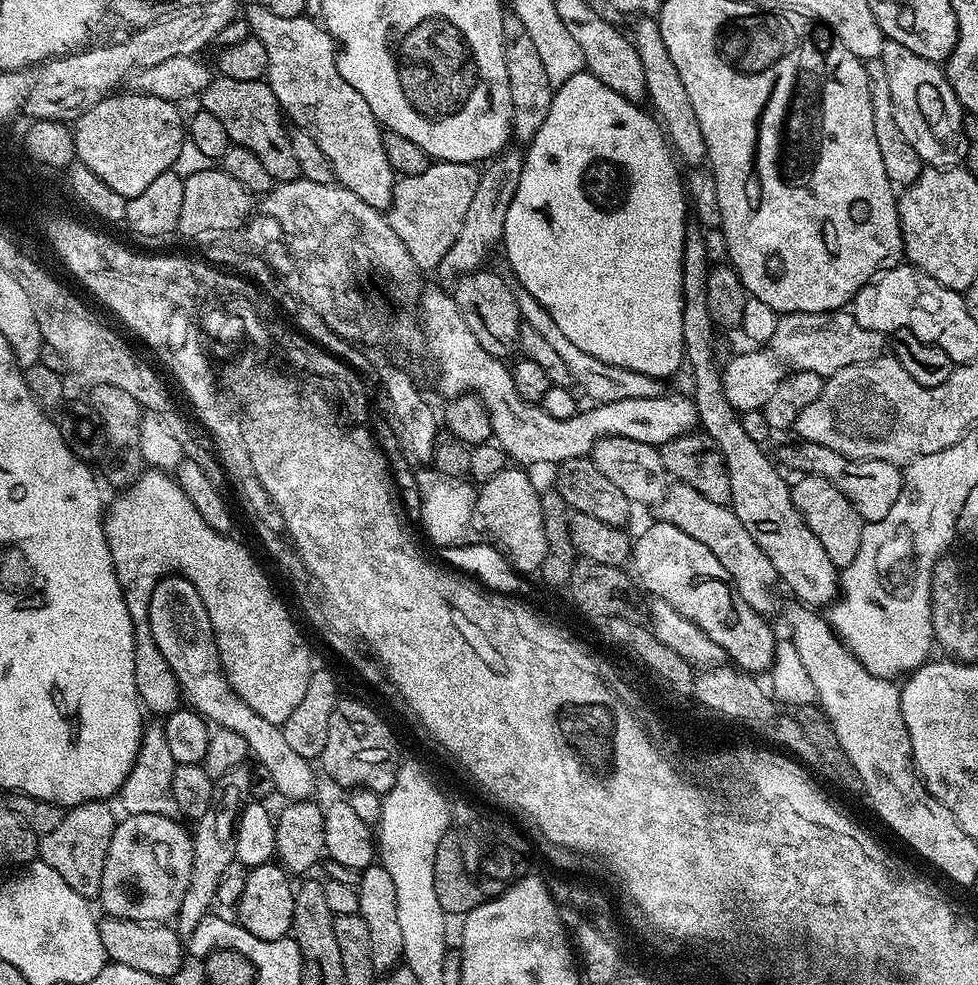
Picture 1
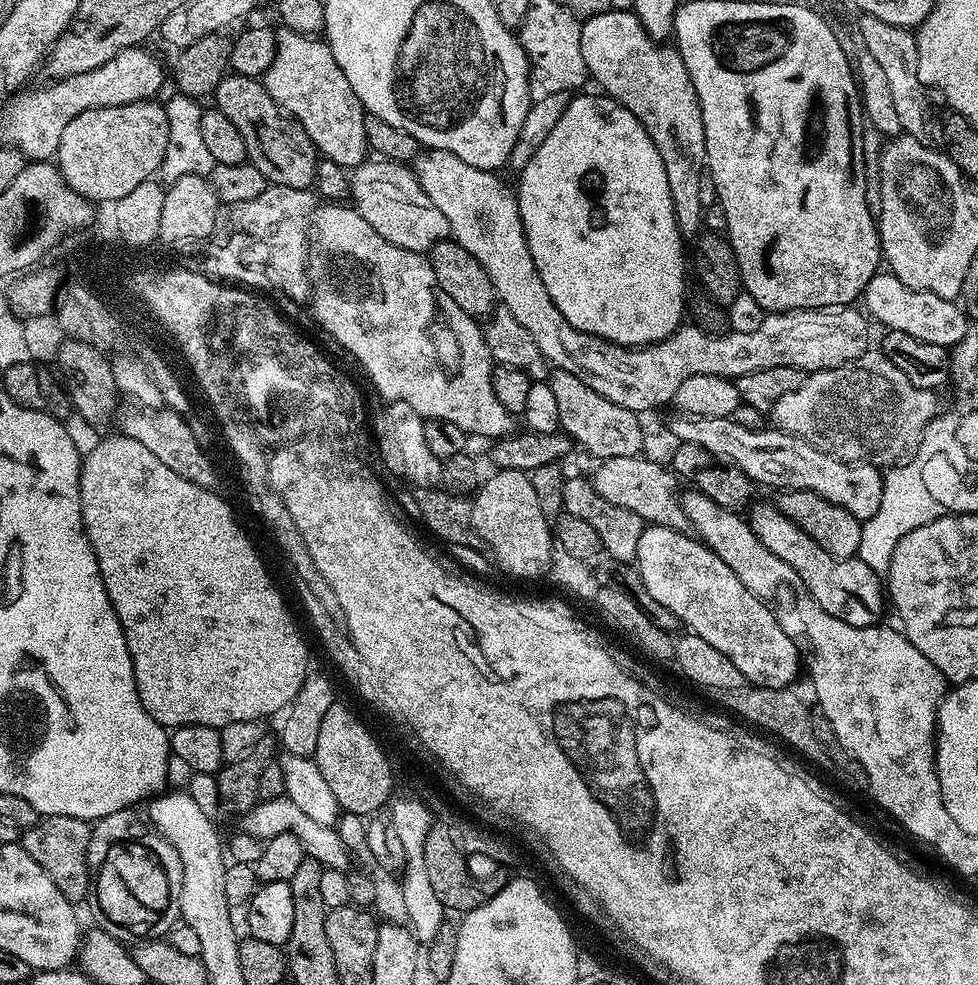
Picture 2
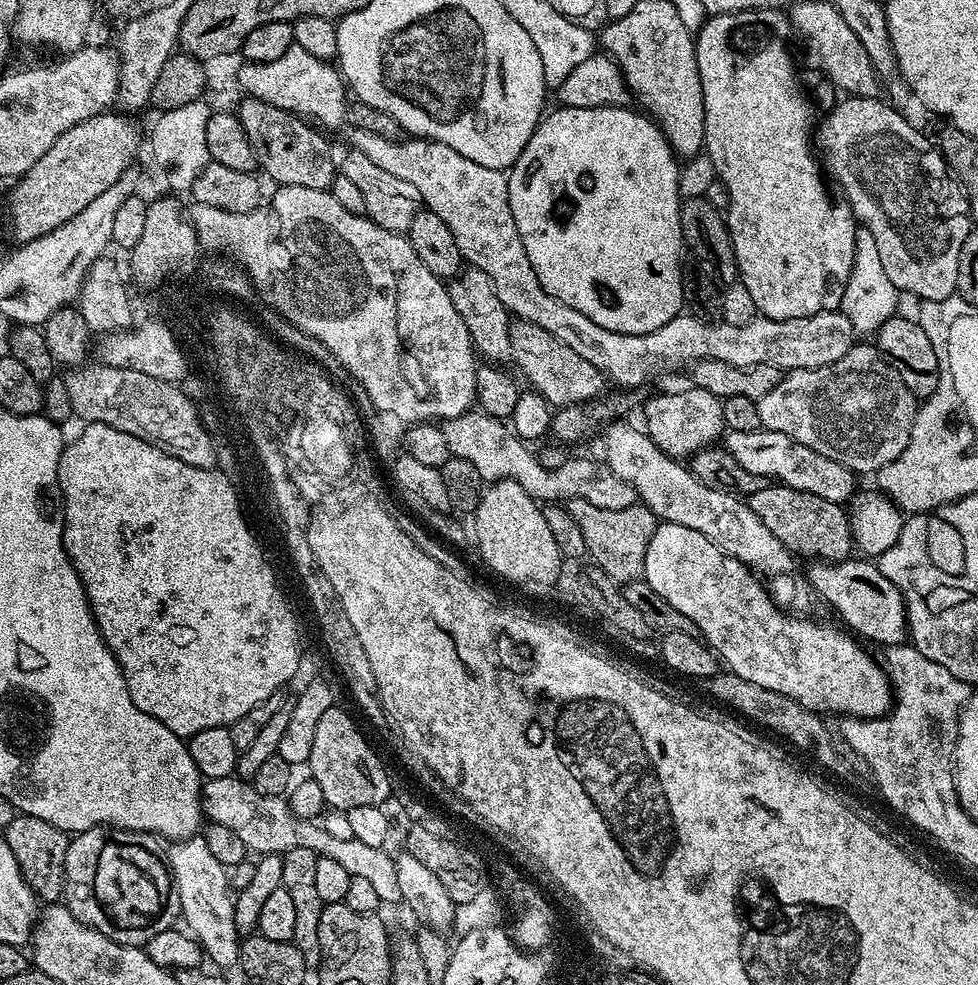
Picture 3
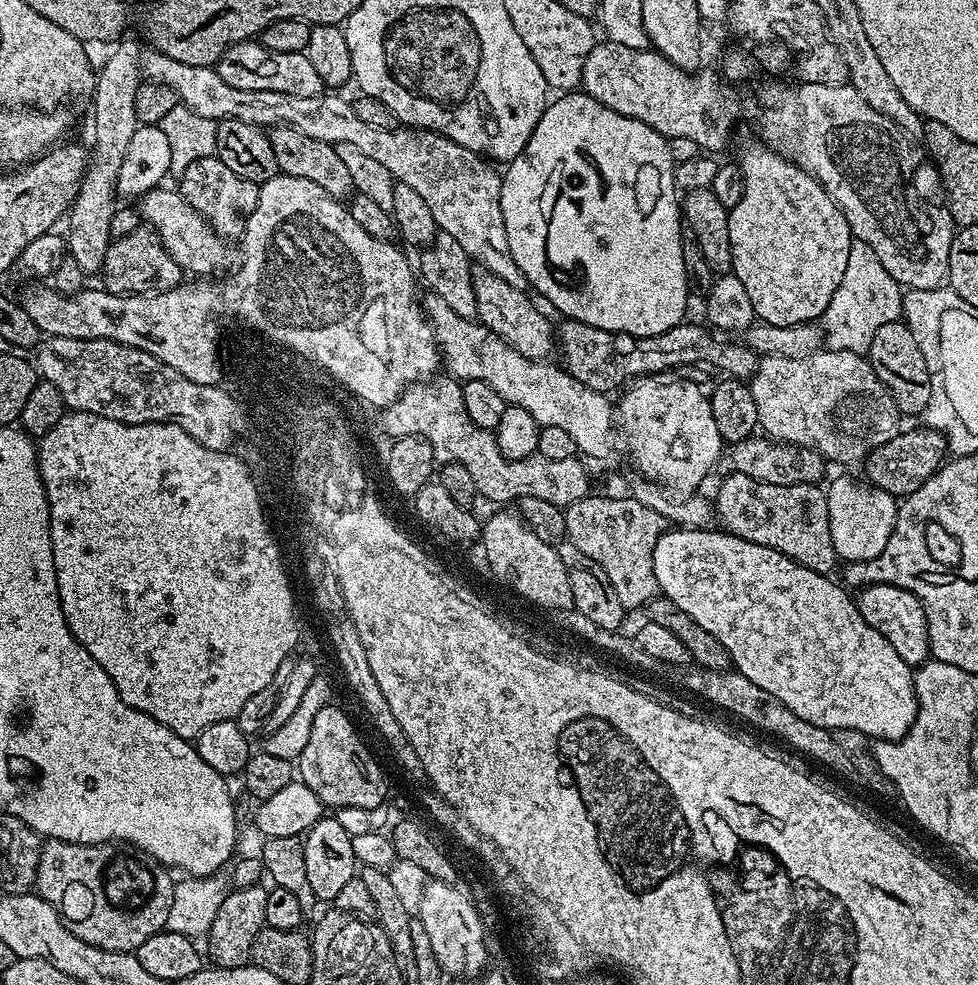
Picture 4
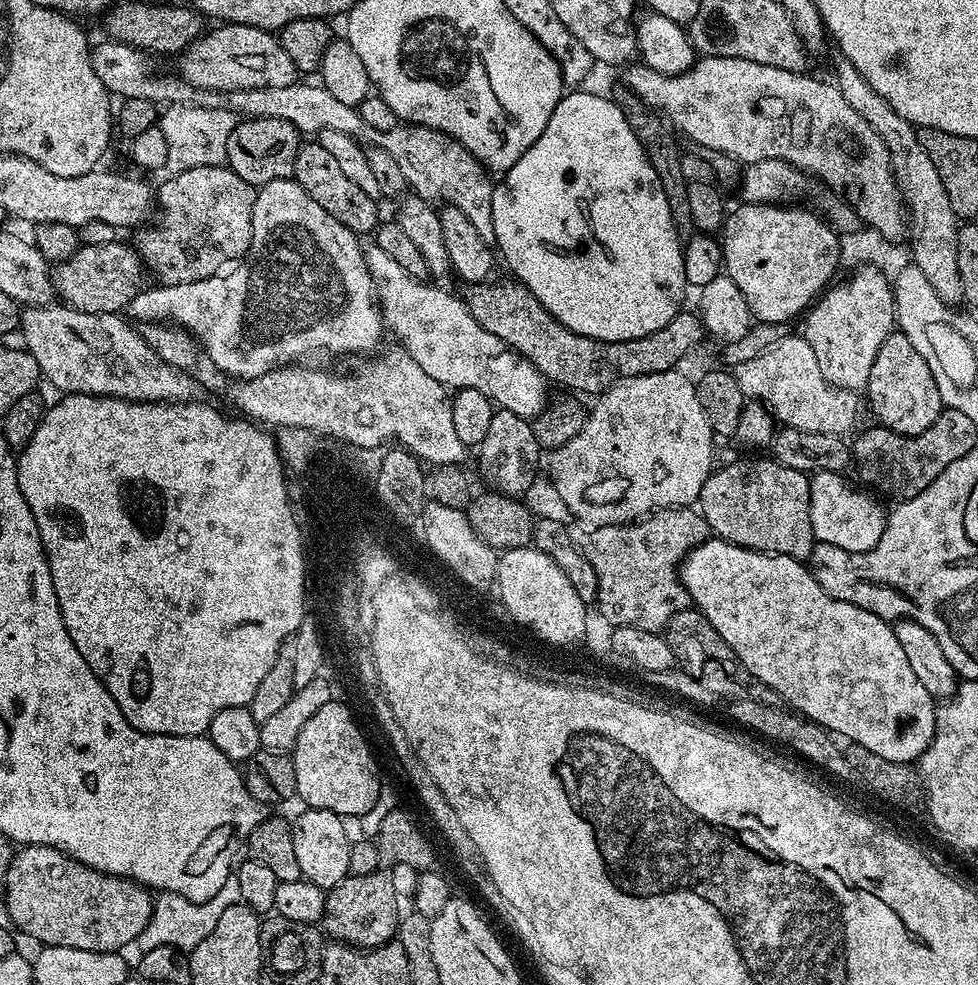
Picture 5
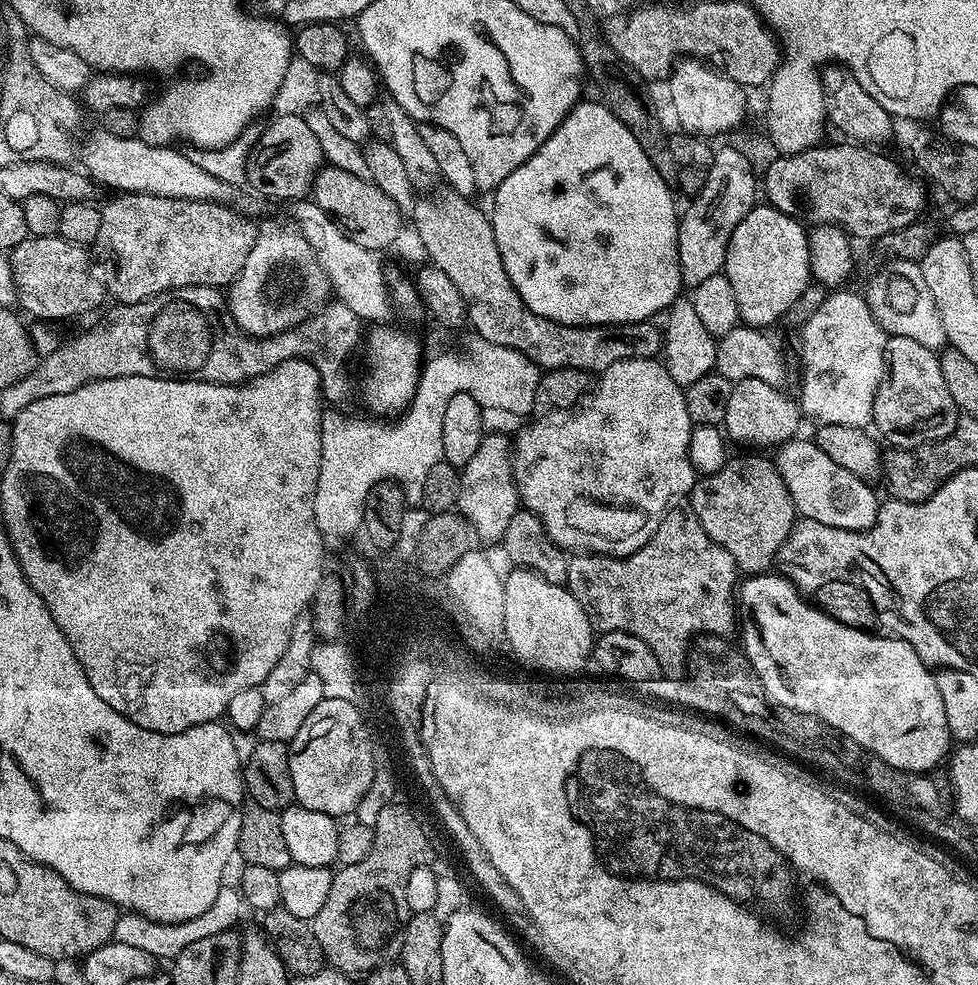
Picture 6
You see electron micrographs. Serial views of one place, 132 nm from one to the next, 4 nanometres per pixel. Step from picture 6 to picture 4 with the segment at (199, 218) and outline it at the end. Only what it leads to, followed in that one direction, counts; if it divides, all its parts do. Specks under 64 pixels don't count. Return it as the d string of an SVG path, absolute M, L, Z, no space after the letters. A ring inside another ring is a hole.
M215 155L191 162L189 168L178 176L178 182L179 193L217 235L223 238L243 237L250 214L254 214L254 206L258 206L259 184L250 182L250 178L242 178L242 174L234 174L234 170L230 170L230 166L226 166L226 162Z

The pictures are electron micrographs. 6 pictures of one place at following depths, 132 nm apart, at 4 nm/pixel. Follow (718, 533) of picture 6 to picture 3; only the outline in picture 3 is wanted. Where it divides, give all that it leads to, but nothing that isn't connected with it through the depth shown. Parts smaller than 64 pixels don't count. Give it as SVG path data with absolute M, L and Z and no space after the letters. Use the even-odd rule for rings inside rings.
M765 486L747 497L746 503L754 514L786 546L793 557L805 556L808 562L838 564L853 555L852 528L848 525L848 512L818 494L806 494L802 490L783 486Z

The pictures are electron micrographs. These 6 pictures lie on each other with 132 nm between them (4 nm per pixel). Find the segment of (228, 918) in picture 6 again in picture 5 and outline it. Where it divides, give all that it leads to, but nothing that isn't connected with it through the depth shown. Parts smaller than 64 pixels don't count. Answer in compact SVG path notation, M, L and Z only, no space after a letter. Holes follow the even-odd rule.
M234 874L228 876L225 885L218 890L218 893L204 903L194 903L173 892L159 892L153 899L151 920L139 934L137 949L140 948L141 953L146 953L155 947L170 946L185 954L191 953L202 939L210 936L211 930L214 930L218 919L222 918L226 907L239 903L241 903L241 890Z

